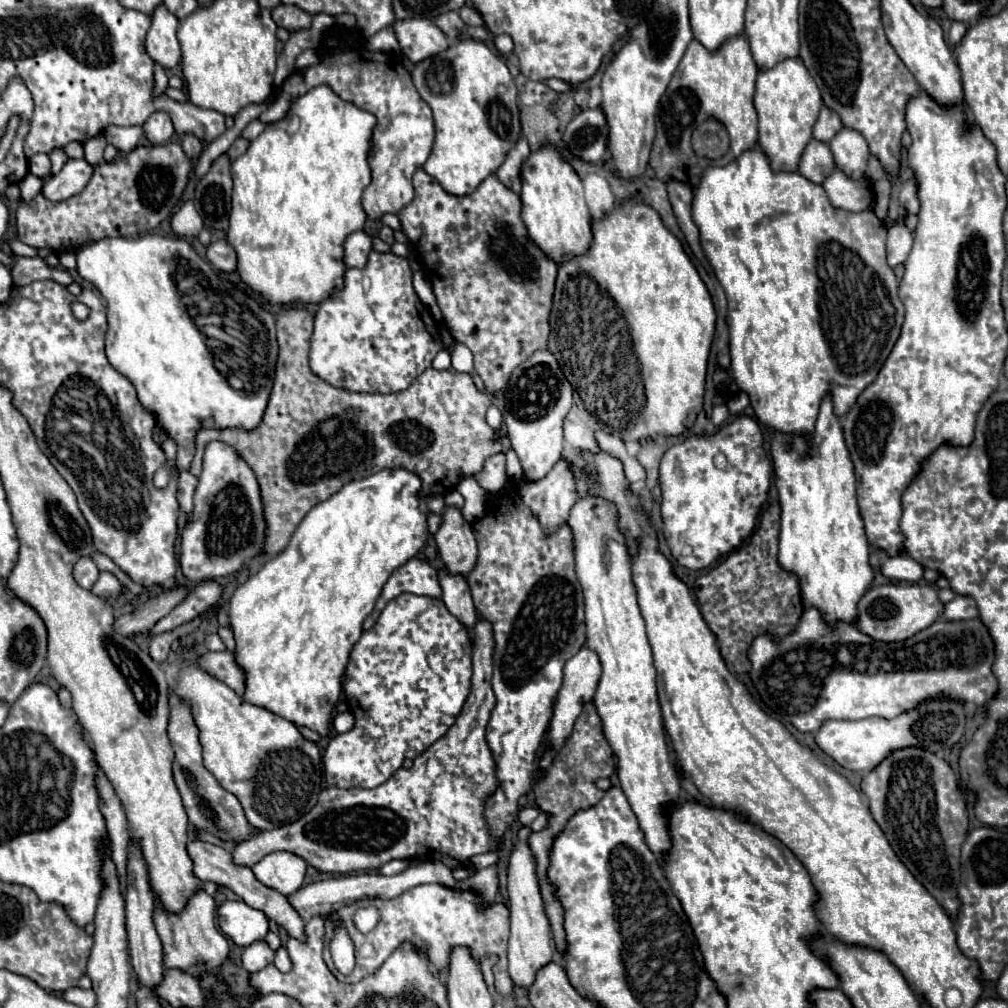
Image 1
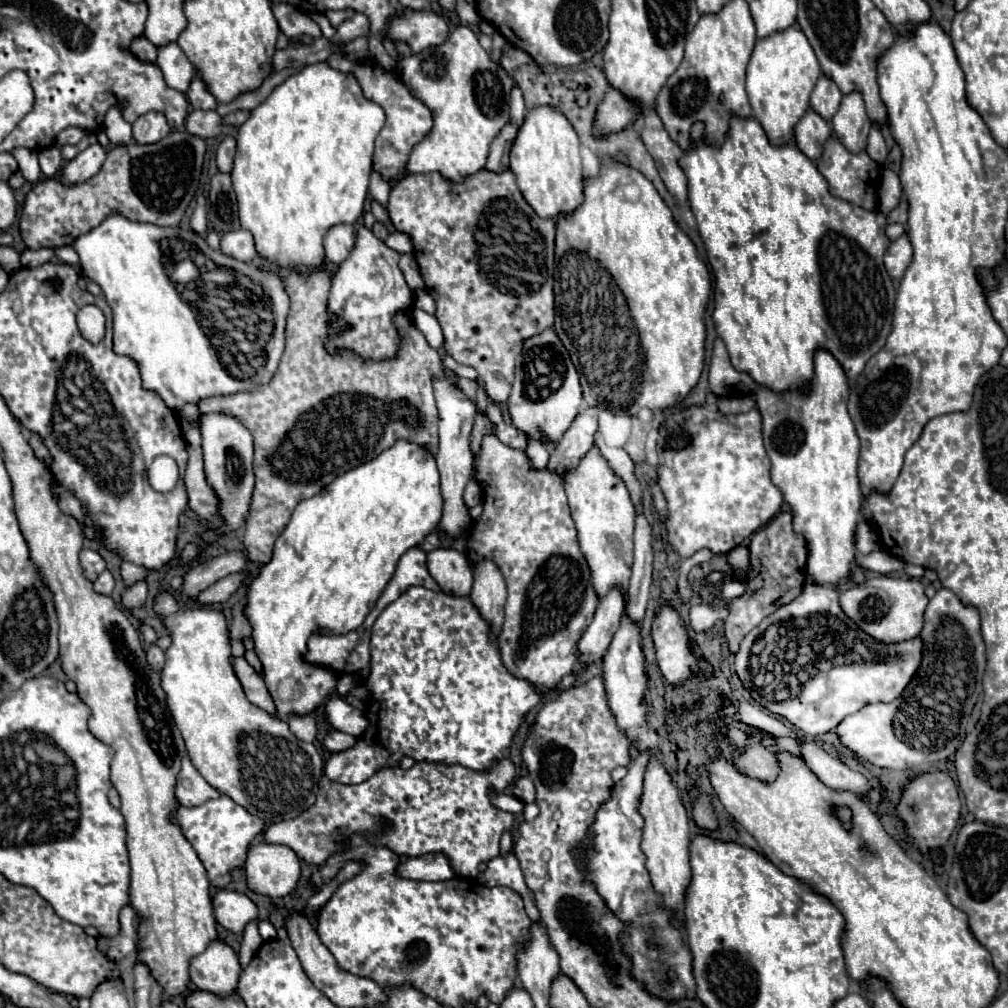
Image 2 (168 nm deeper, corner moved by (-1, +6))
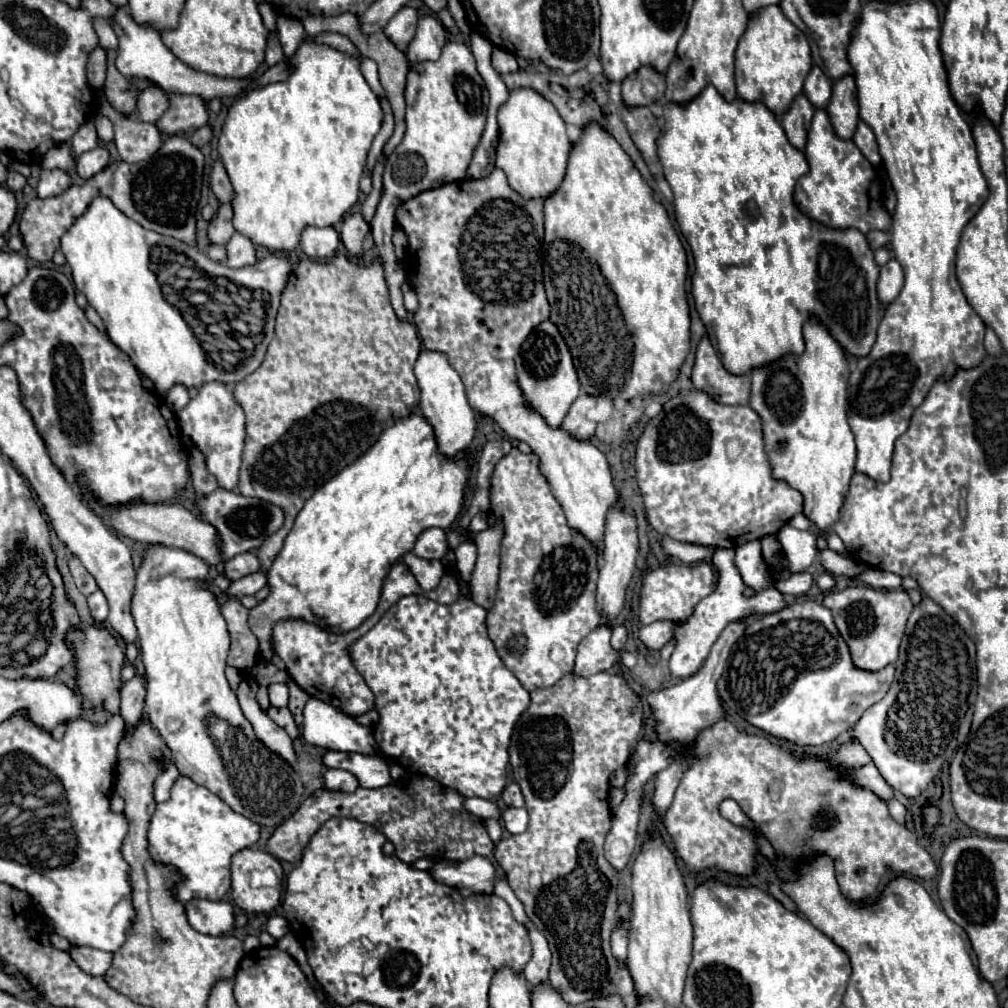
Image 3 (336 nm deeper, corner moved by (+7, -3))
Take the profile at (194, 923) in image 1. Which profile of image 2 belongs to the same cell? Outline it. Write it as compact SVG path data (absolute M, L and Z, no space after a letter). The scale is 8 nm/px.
M214 941L208 949L190 961L192 983L200 991L208 991L220 999L236 993L242 967L238 955L222 941Z

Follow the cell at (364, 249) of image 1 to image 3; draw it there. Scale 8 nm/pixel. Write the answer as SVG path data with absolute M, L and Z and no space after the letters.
M310 226L302 232L302 240L300 240L302 252L312 260L328 260L330 256L336 254L338 244L340 244L340 236L332 226L330 228Z

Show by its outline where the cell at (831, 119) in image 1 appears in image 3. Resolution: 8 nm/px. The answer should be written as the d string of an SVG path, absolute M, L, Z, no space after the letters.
M814 66L804 82L804 96L812 102L814 108L824 110L832 96L832 80L822 72L822 68Z

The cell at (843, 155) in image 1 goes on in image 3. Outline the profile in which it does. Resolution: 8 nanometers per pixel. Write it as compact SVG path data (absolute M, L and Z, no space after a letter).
M844 76L842 80L834 82L832 98L826 108L830 122L834 126L834 134L842 140L852 140L856 132L856 124L860 120L858 112L858 98L856 98L856 82L852 76Z

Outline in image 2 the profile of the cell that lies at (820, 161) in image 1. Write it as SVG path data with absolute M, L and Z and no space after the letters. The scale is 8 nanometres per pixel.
M812 107L806 111L806 115L796 123L794 127L794 143L798 149L812 161L816 161L822 155L824 143L830 137L830 125L824 121Z

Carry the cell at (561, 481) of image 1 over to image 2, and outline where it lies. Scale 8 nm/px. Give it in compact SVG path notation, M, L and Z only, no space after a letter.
M590 407L586 413L576 415L568 431L562 435L558 447L552 449L548 469L556 471L558 475L564 475L564 471L578 465L582 455L586 455L586 451L590 451L590 447L594 445L596 429L598 429L598 407Z

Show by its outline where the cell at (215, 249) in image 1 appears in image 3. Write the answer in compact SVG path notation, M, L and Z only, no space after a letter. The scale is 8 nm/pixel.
M236 232L232 240L226 244L226 266L242 268L254 262L256 262L256 246L246 236Z

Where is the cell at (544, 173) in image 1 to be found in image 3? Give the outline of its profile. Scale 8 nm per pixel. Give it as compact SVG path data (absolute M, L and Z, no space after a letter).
M510 90L508 102L498 112L498 124L500 140L496 148L496 168L504 170L512 190L516 190L524 200L544 200L552 196L566 176L568 156L572 150L564 120L558 116L556 108L534 90Z

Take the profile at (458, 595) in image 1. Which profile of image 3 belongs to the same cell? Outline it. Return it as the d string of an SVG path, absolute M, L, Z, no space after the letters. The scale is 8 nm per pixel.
M408 552L406 556L402 556L402 560L406 562L406 566L410 568L410 572L414 574L414 578L418 580L422 590L434 590L440 582L440 578L444 576L444 564L440 560L424 560L414 556L412 552Z

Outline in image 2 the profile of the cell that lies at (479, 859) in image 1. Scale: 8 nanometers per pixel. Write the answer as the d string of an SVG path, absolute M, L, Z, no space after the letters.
M510 851L506 857L496 857L488 863L488 869L484 873L478 875L478 881L482 885L488 885L488 887L494 887L494 885L502 885L502 887L510 887L512 891L516 891L522 901L524 901L524 909L528 913L528 917L534 921L534 923L540 923L540 913L534 905L534 899L532 899L532 893L530 889L526 887L524 883L524 877L522 877L522 871L520 871L520 865L518 865L518 859L514 857L514 853Z

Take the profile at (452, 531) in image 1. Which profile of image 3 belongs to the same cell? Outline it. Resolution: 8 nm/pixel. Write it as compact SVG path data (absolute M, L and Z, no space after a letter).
M422 350L416 366L414 366L414 374L418 378L418 386L420 386L420 412L422 416L428 420L428 424L434 428L434 438L438 444L438 452L442 456L446 456L448 460L456 458L458 454L466 452L474 434L476 434L476 416L474 410L470 408L466 394L464 394L464 384L458 376L458 372L454 372L454 368L450 368L446 356L442 356L440 352L430 352L430 350Z

